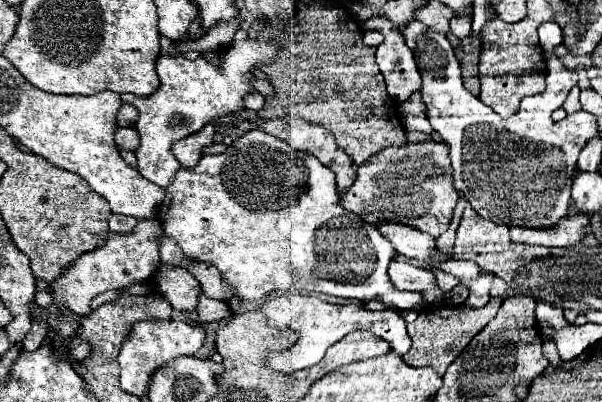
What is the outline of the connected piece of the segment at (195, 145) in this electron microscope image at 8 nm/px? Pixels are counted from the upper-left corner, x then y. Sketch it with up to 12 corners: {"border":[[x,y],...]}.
{"border":[[214,125],[176,141],[172,153],[180,167],[192,169],[202,149],[214,143]]}

